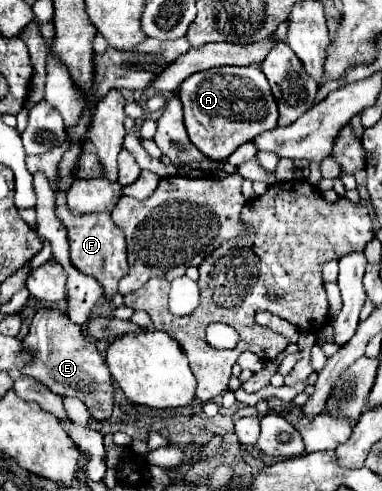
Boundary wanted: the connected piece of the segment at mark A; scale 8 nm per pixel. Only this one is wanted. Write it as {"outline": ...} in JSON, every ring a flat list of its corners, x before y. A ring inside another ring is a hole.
{"outline":[[220,66,196,72,180,84,178,92,184,104,188,136,210,160,226,162,238,146,252,142,260,132,278,126,278,106,266,76,258,66]]}

